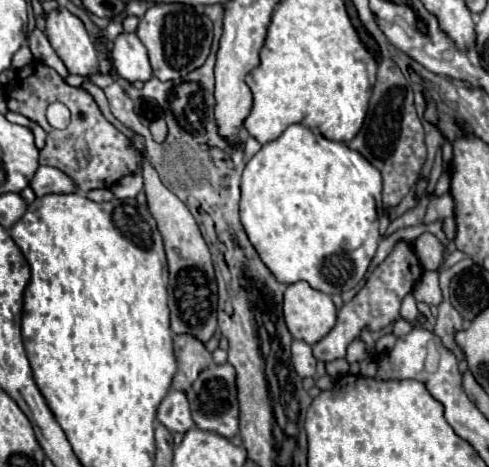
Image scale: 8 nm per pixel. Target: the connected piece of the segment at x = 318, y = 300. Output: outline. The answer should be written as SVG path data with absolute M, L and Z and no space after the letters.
M298 281L284 293L284 321L294 339L314 345L334 327L336 307L330 295Z

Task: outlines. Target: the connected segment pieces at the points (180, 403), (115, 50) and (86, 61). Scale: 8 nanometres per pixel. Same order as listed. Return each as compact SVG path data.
M170 391L156 413L156 419L172 433L186 433L194 427L194 421L190 419L190 407L188 399L182 391Z
M120 33L112 45L112 61L118 77L134 83L152 77L152 67L148 63L146 47L136 37L136 33Z
M68 9L46 13L46 37L72 75L88 77L98 65L96 45L84 23Z

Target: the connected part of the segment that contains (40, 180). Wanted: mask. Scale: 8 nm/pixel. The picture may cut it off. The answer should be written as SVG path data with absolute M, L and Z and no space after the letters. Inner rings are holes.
M38 167L34 179L30 181L30 187L34 189L36 197L48 195L48 193L72 193L72 191L76 191L74 183L70 183L70 179L66 179L66 175L62 175L62 171L54 169L54 167Z

